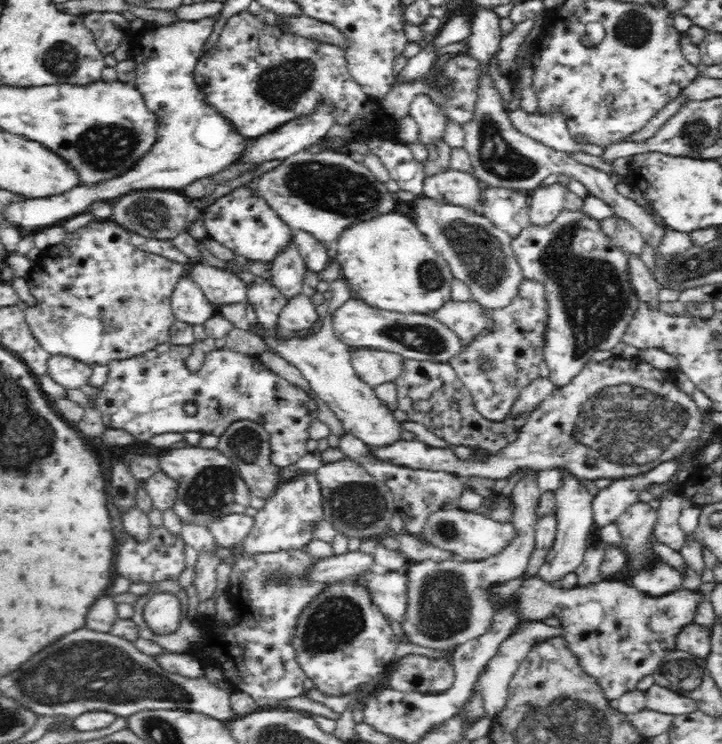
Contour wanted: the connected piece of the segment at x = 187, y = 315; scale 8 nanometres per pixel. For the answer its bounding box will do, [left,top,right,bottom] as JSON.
[171,277,215,325]

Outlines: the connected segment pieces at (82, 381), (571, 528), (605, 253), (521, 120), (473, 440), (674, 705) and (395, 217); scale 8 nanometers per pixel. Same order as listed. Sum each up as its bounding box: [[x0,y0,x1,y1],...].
[[46,355,92,390],[537,475,595,586],[509,207,640,384],[509,107,604,156],[394,359,519,455],[643,682,697,714],[331,209,453,313]]

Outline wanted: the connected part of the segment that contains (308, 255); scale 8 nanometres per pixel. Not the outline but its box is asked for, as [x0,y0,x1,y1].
[291,229,330,271]

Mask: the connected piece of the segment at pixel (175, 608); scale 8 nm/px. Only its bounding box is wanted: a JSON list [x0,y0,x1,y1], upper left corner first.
[142,592,182,637]

